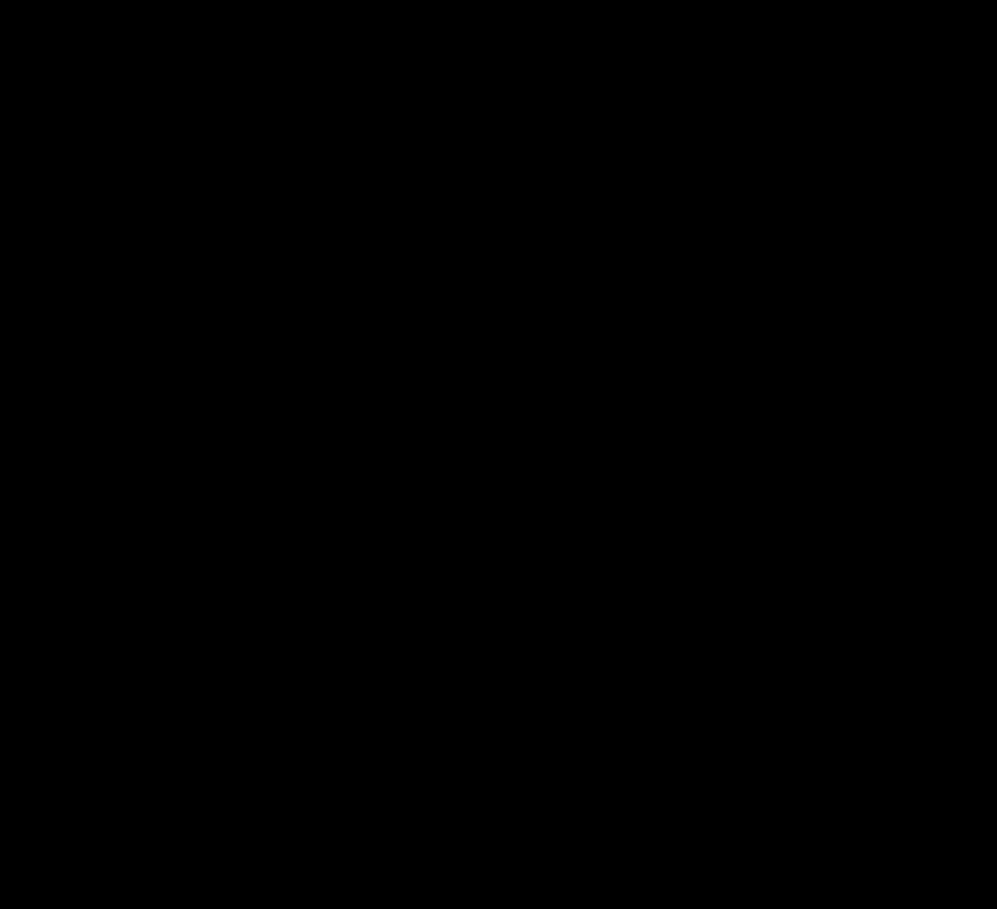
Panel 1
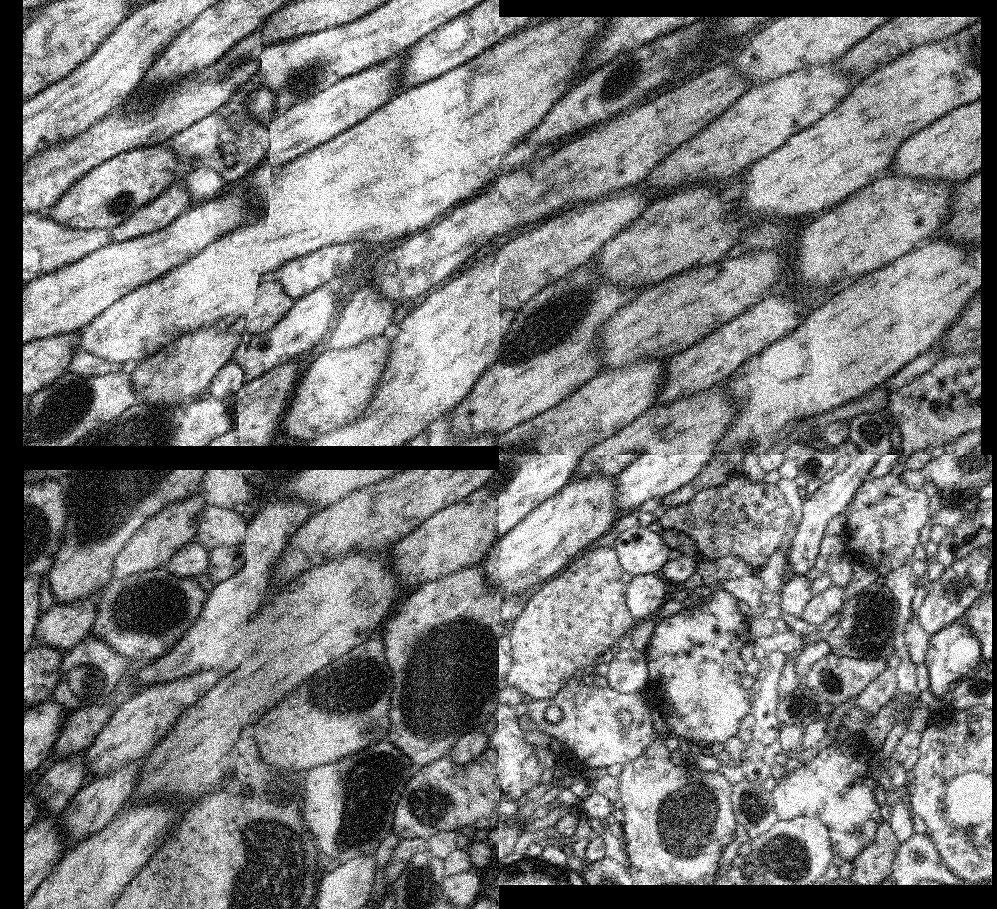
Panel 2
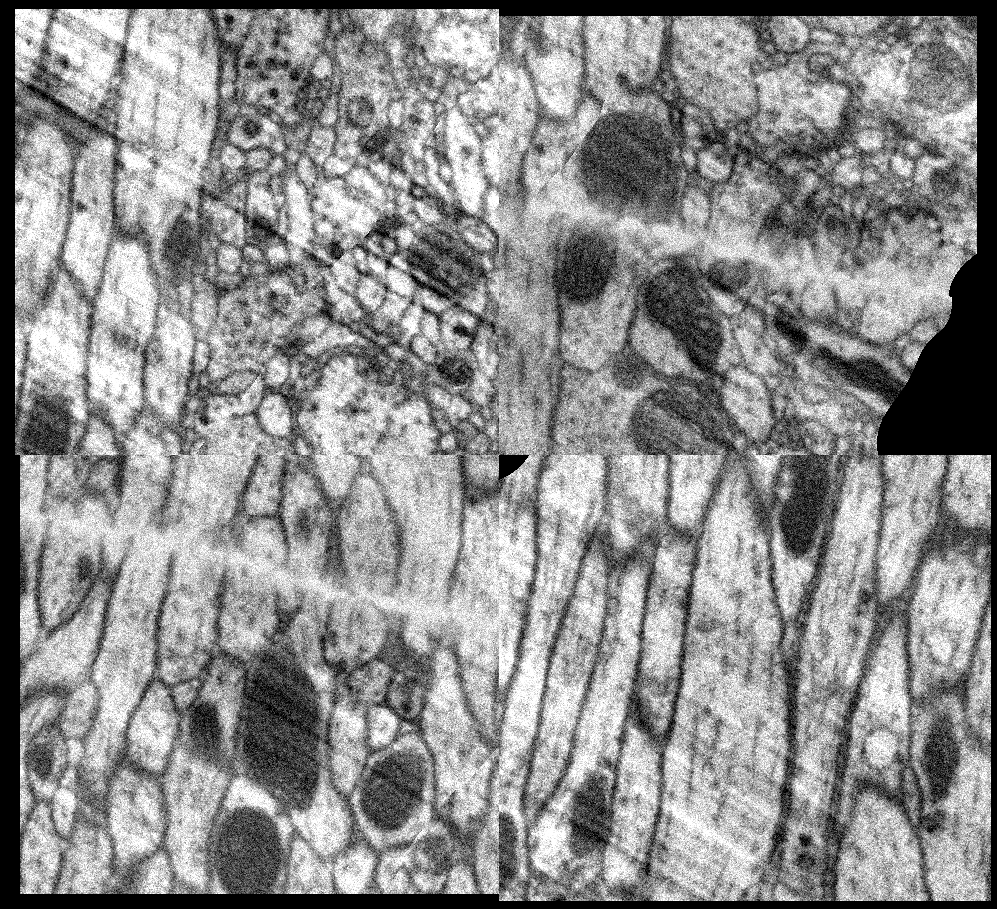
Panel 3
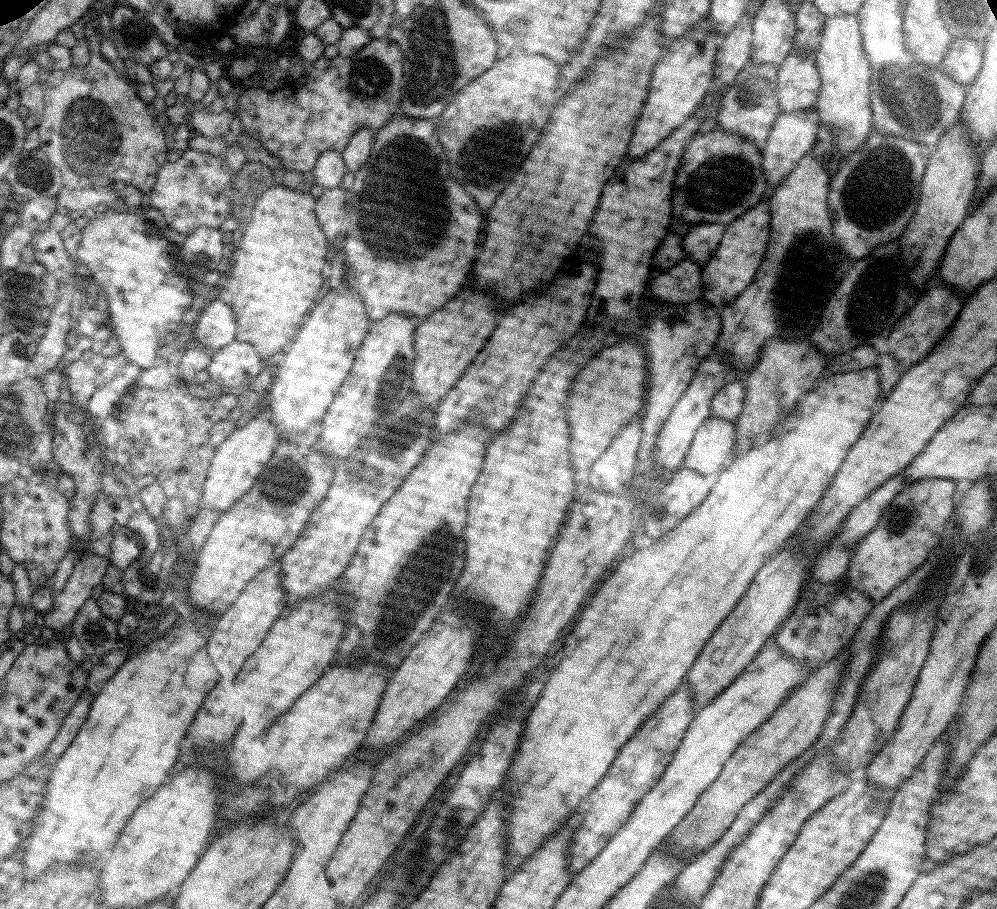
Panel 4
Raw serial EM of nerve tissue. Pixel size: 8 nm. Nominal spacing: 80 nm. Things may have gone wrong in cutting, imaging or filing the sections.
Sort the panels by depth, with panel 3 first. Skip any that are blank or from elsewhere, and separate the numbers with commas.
3, 2, 4

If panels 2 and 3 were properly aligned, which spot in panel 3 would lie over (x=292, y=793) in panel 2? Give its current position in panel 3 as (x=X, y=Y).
(x=635, y=368)

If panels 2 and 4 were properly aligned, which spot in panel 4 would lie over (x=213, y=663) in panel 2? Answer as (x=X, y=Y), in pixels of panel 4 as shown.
(x=642, y=156)

